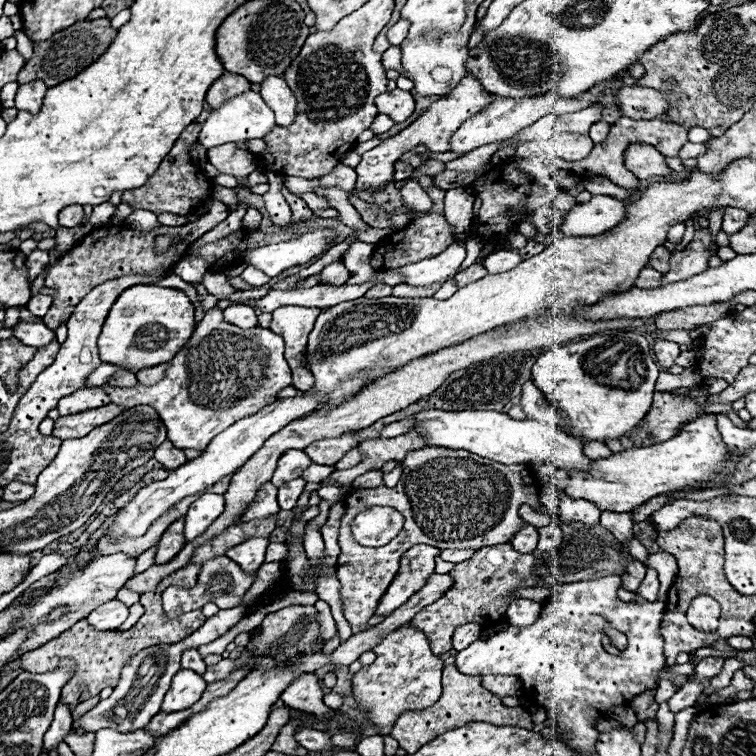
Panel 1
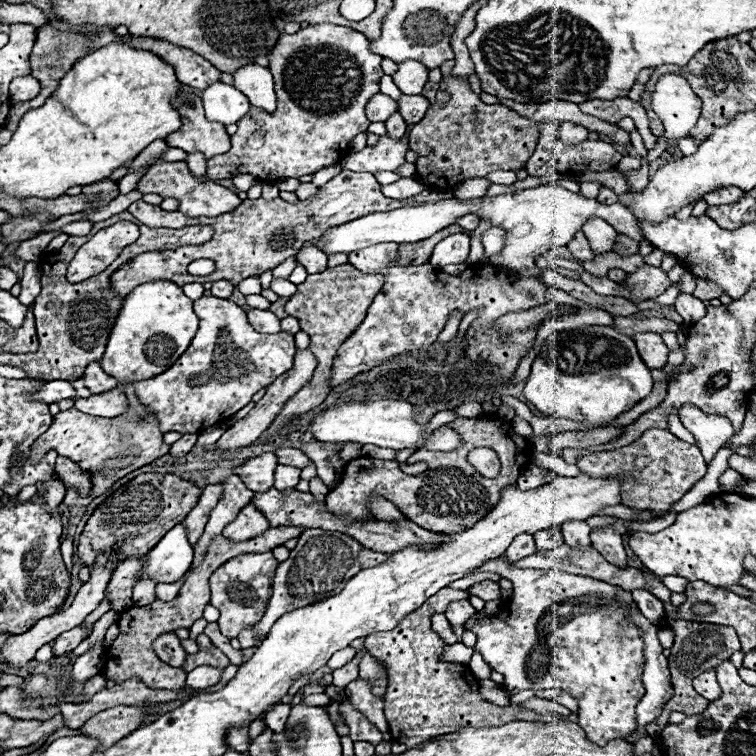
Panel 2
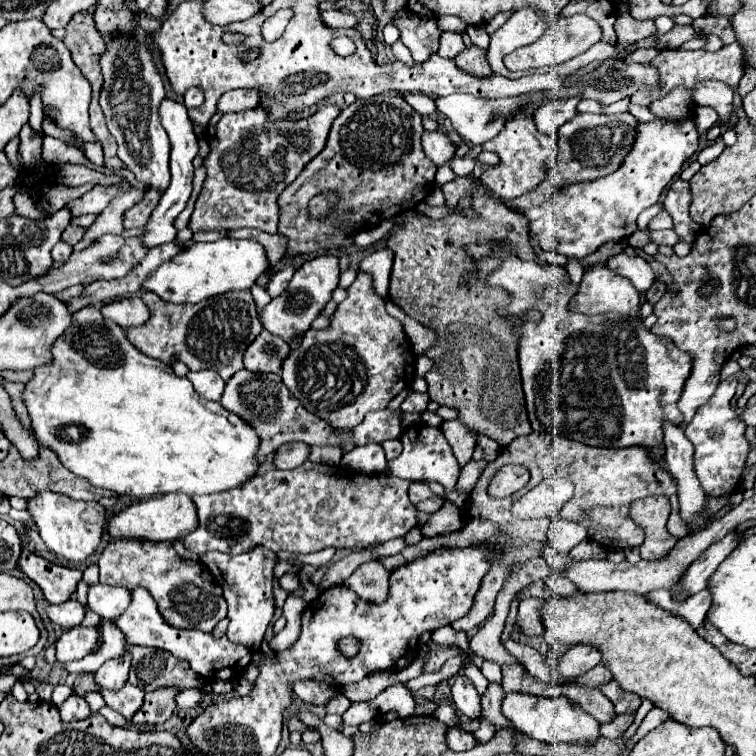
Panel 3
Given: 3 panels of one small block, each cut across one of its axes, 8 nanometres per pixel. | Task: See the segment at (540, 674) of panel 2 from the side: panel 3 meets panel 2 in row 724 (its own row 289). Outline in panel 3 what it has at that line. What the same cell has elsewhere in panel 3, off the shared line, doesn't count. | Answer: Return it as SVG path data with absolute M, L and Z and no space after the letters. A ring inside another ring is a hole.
M590 270L580 282L580 292L570 300L570 310L590 316L600 312L638 316L640 294L630 280L610 270Z

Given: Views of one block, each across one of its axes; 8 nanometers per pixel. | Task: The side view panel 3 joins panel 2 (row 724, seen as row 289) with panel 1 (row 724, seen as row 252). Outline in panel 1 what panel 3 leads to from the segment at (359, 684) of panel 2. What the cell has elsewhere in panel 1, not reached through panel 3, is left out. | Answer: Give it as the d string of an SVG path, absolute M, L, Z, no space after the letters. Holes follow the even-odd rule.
M410 624L392 630L390 636L384 636L376 646L372 646L372 652L376 654L376 660L354 674L352 694L366 720L378 728L378 734L388 736L400 712L428 708L440 698L440 676L444 662L440 656L432 654L424 634Z

